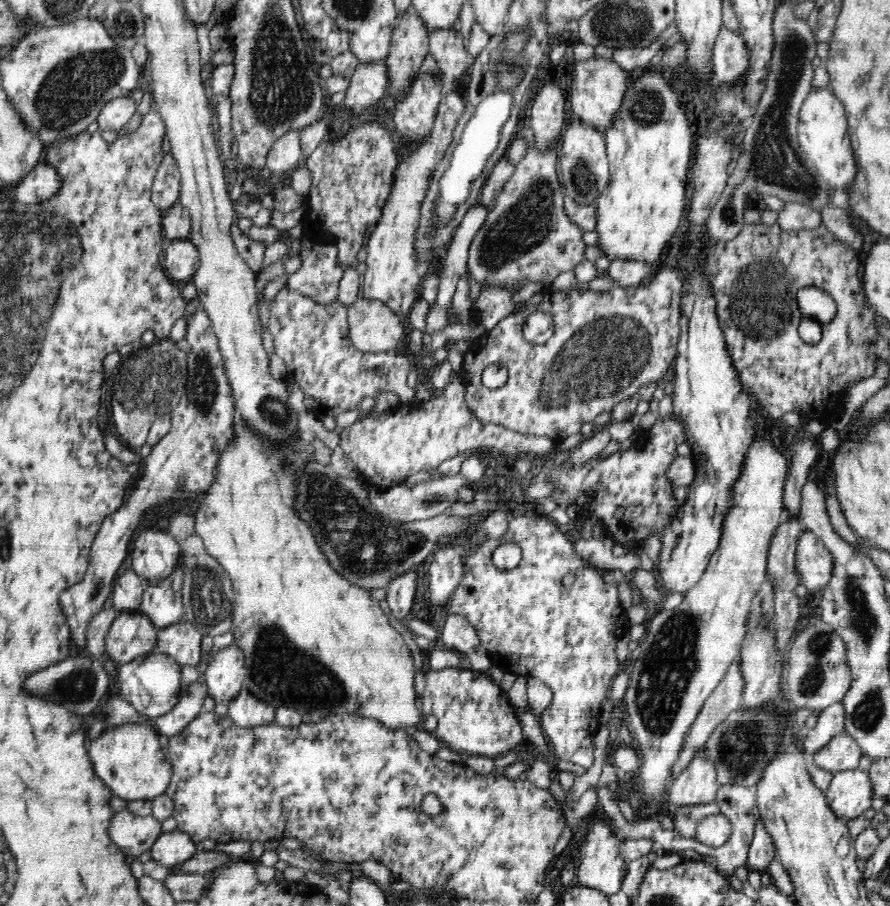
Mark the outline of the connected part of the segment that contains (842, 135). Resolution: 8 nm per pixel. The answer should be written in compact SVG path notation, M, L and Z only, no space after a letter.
M830 87L811 90L804 99L799 112L797 137L805 156L818 170L818 174L835 190L848 193L848 186L858 174L855 153L848 135L845 106L836 98Z

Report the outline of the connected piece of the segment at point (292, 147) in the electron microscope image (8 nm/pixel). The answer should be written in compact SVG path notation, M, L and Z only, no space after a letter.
M298 131L286 132L272 145L266 158L265 171L272 176L280 176L302 164L302 150Z

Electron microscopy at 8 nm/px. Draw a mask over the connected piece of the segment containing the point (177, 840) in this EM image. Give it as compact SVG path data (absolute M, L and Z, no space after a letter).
M174 830L170 833L163 833L160 838L156 838L150 852L155 862L172 867L176 864L184 864L193 856L195 848L196 843L187 833Z

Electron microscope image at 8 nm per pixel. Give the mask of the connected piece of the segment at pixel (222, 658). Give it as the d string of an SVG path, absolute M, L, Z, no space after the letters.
M236 644L209 655L203 666L204 682L209 696L226 705L236 698L247 675L244 653L240 652Z

